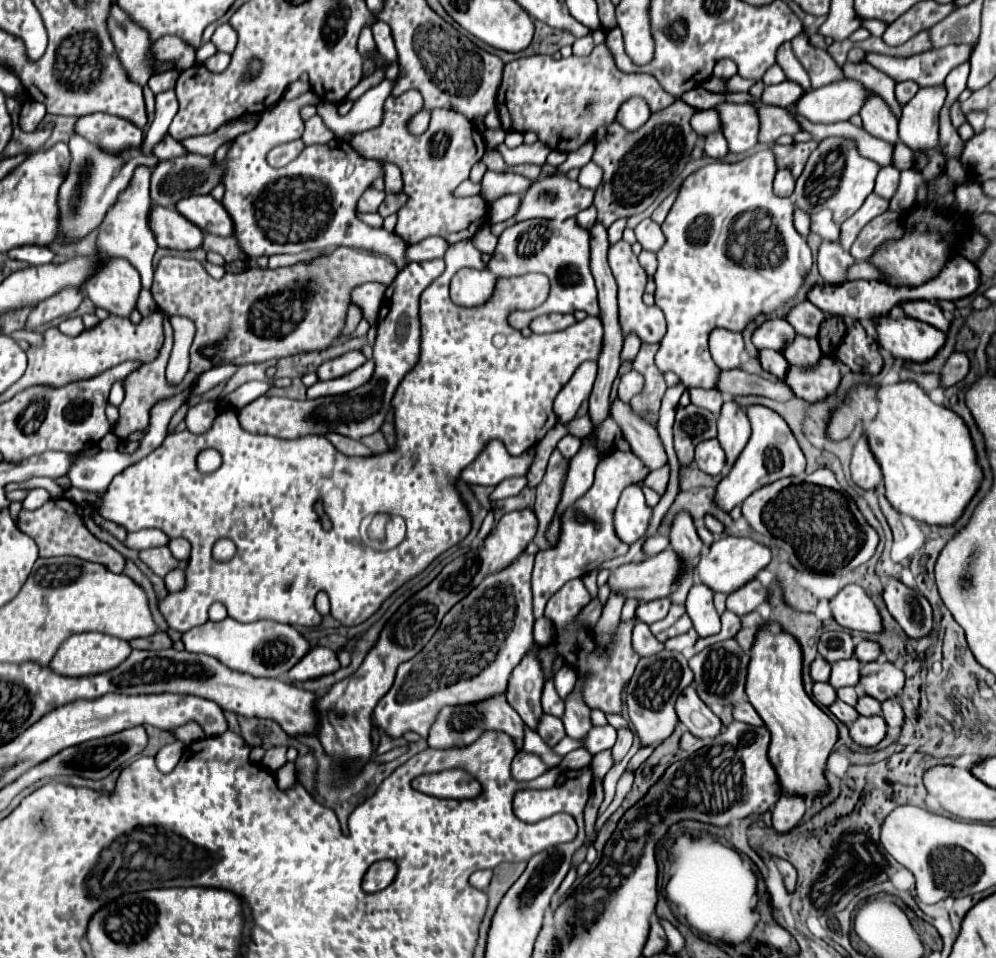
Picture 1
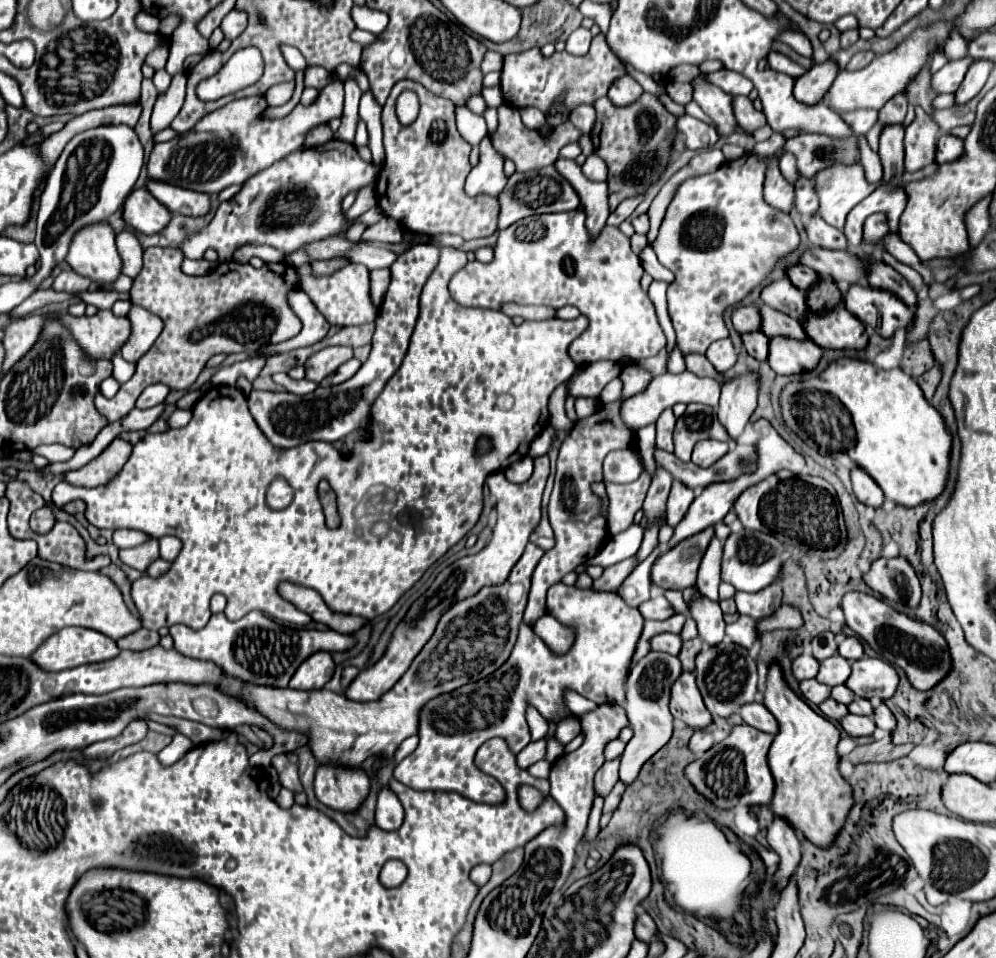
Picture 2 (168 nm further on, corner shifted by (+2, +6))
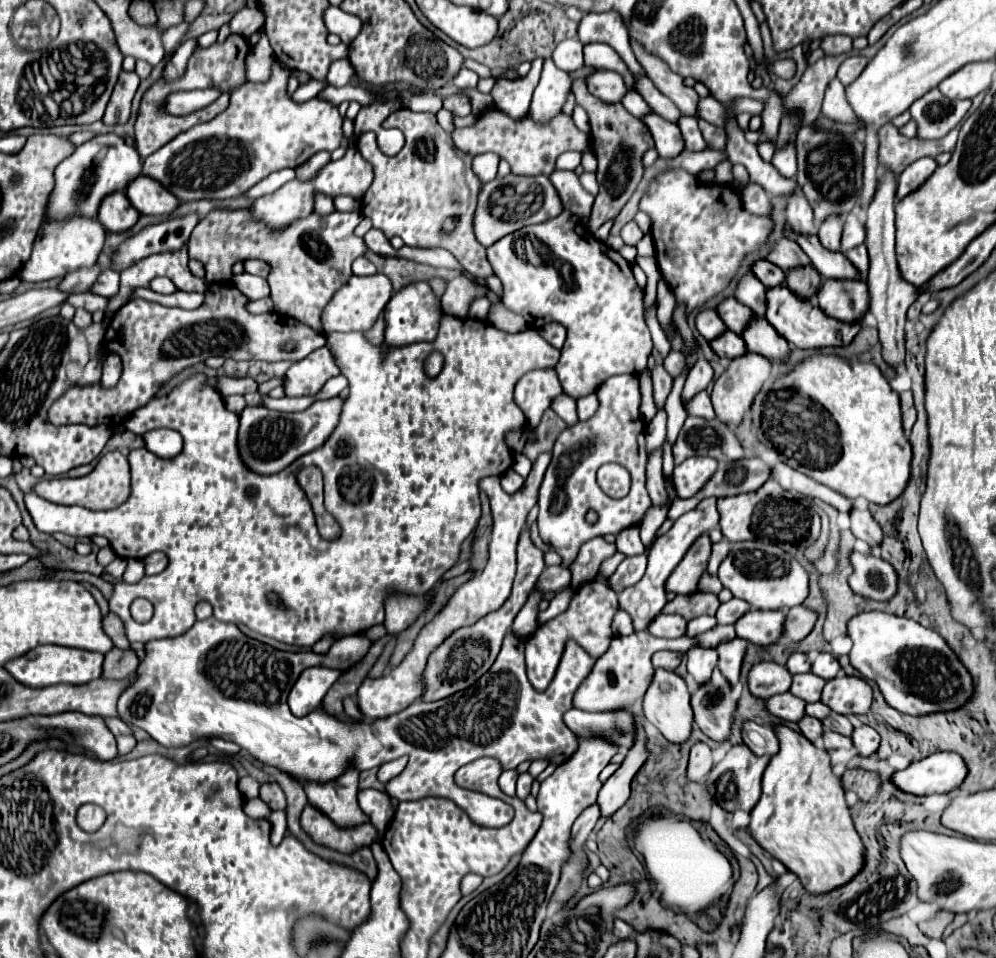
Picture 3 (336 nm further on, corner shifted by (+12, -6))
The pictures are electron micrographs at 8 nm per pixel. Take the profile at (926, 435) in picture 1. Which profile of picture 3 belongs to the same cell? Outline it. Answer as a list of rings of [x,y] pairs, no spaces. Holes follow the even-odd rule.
[[[834,354],[806,358],[788,376],[770,384],[762,406],[762,430],[784,456],[786,464],[852,500],[864,498],[872,504],[886,506],[904,494],[910,480],[914,452],[902,428],[900,398],[874,364],[850,362]]]

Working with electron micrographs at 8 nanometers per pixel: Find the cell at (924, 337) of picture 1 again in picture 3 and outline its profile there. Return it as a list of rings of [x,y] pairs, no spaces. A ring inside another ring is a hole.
[[[826,280],[818,290],[818,304],[840,322],[862,322],[870,308],[868,286],[864,280]]]

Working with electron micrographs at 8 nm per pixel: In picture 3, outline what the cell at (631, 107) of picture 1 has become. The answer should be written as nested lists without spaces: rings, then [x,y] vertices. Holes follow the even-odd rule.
[[[596,70],[594,76],[590,76],[590,80],[586,80],[586,84],[588,84],[588,90],[606,104],[622,102],[622,98],[628,92],[622,76],[612,70]]]

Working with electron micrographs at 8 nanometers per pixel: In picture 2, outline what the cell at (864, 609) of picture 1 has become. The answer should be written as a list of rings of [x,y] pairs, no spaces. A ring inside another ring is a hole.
[[[848,592],[848,596],[842,600],[842,610],[846,614],[848,628],[852,628],[864,642],[868,642],[868,646],[876,650],[888,664],[900,666],[916,690],[926,692],[940,684],[944,676],[948,676],[952,666],[948,644],[944,636],[930,624],[896,612],[884,600],[862,592]]]

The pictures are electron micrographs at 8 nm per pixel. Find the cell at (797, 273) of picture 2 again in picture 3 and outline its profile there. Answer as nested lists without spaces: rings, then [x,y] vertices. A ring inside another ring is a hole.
[[[760,260],[754,264],[754,276],[766,286],[766,288],[776,288],[786,284],[786,272],[778,266],[774,266],[768,260]]]

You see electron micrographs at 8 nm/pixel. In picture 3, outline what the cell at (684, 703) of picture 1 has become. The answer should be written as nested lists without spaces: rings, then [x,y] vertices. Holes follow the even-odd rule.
[[[656,670],[654,680],[652,680],[652,684],[650,684],[650,688],[646,690],[646,696],[644,696],[644,716],[670,742],[686,742],[690,738],[692,724],[694,724],[692,706],[690,706],[690,692],[688,692],[686,682],[676,672]]]

